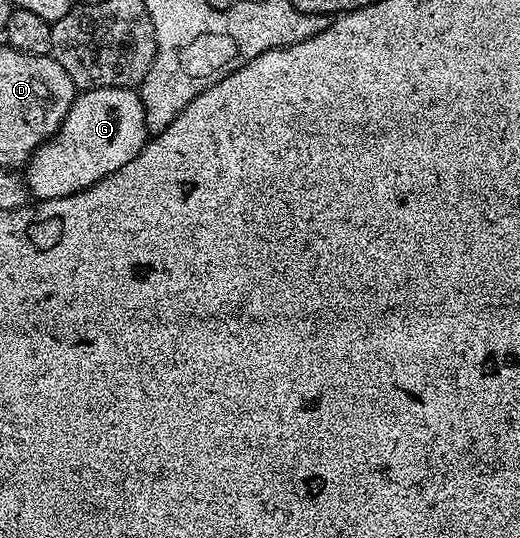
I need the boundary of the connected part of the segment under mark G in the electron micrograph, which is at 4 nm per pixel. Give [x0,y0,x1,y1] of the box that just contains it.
[25,86,149,200]

